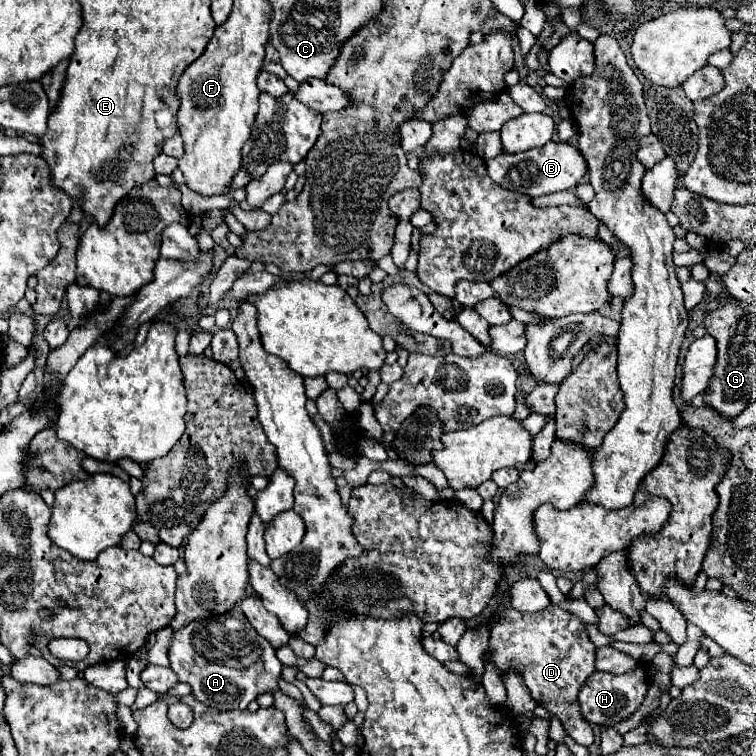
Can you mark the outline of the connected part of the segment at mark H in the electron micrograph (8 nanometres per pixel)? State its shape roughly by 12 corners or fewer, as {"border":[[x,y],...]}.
{"border":[[646,669],[592,673],[578,693],[582,717],[610,727],[642,705]]}

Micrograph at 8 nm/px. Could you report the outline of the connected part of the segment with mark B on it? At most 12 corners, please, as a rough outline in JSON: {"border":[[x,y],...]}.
{"border":[[550,141],[486,161],[502,187],[530,197],[576,187],[588,163]]}

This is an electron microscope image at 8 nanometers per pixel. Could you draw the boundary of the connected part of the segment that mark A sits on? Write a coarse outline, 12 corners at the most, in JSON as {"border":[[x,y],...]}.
{"border":[[240,607],[174,631],[196,699],[248,709],[282,663]]}

